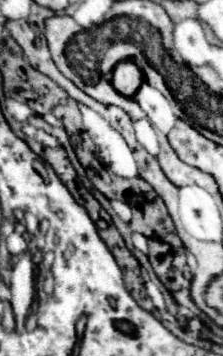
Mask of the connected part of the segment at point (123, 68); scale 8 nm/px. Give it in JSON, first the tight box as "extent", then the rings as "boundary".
{"extent":[112,61,144,97],"boundary":[[[120,61],[114,67],[112,85],[118,93],[122,93],[126,97],[132,97],[138,91],[138,87],[142,85],[142,81],[144,81],[142,71],[138,69],[138,65],[134,61]]]}

